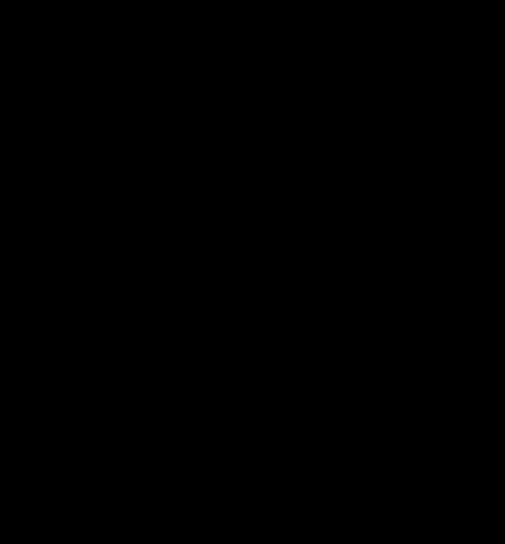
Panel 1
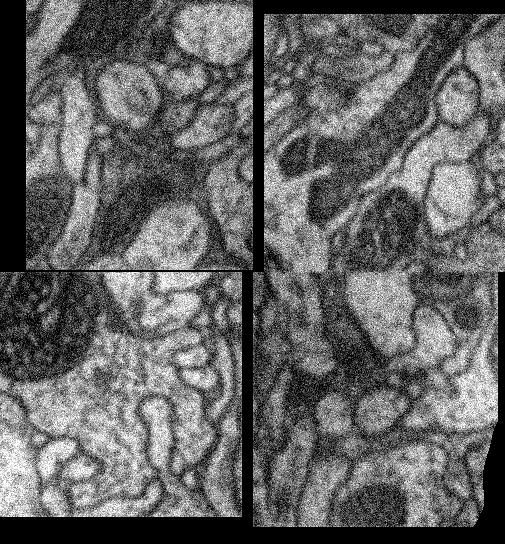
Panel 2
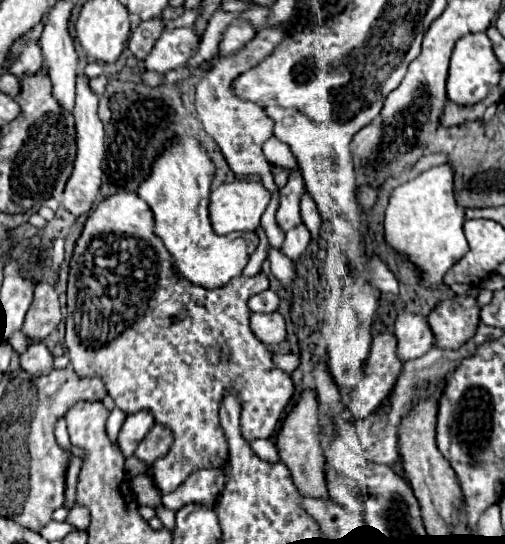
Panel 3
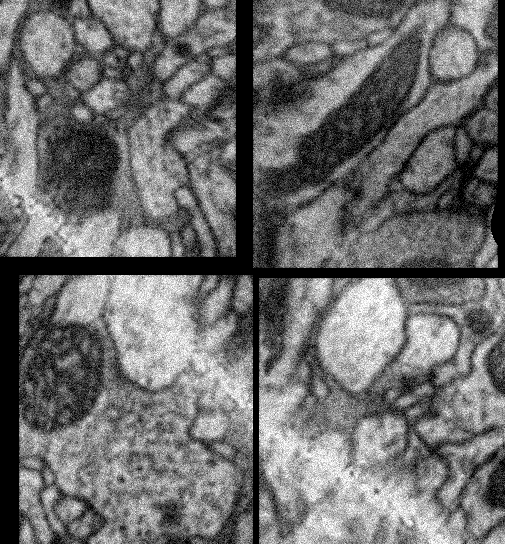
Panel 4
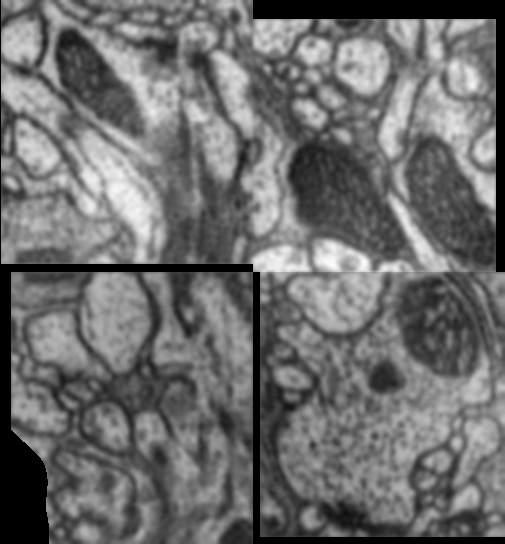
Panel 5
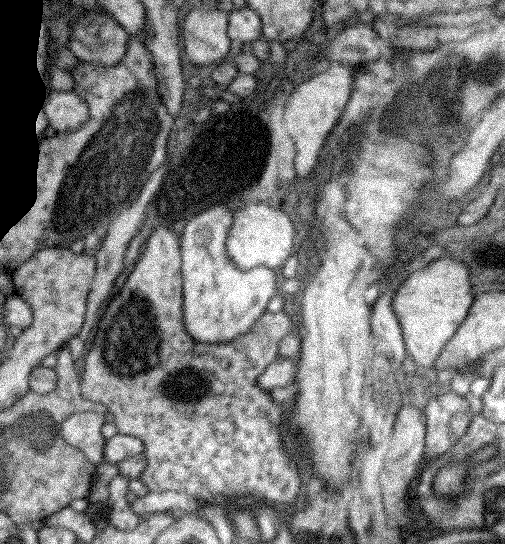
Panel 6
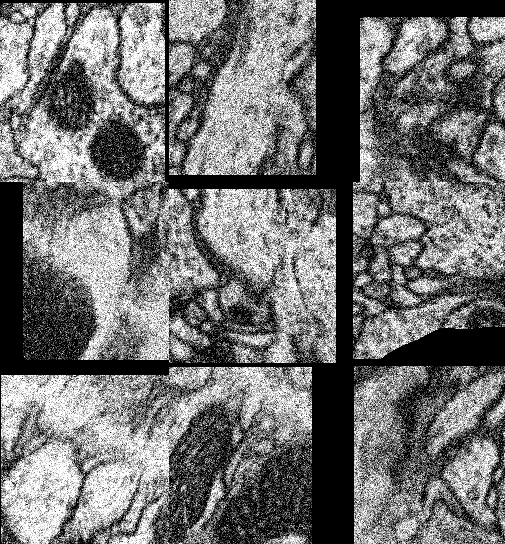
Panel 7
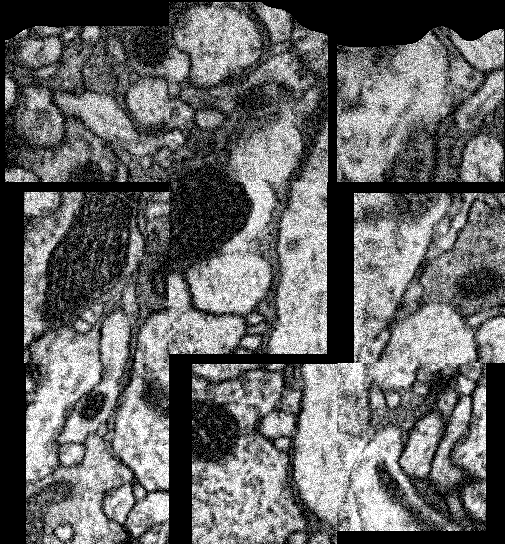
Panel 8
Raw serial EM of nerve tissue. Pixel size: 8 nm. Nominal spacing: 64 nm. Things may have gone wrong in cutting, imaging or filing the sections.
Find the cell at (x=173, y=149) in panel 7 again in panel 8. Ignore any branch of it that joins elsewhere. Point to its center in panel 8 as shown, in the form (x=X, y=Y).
(x=275, y=424)

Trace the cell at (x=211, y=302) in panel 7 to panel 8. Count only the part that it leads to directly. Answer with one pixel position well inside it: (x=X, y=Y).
(x=298, y=542)

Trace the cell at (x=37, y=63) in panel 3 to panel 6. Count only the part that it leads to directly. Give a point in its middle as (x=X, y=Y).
(x=96, y=39)

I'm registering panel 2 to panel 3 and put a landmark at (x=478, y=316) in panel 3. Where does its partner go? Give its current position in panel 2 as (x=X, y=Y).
(x=404, y=416)

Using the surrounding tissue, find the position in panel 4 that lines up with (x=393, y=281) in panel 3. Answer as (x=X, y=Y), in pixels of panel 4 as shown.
(x=321, y=382)

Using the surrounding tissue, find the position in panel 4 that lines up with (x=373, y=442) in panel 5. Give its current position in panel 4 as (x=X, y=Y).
(x=133, y=488)

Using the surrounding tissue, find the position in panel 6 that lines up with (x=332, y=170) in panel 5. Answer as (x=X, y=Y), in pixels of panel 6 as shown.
(x=222, y=134)

